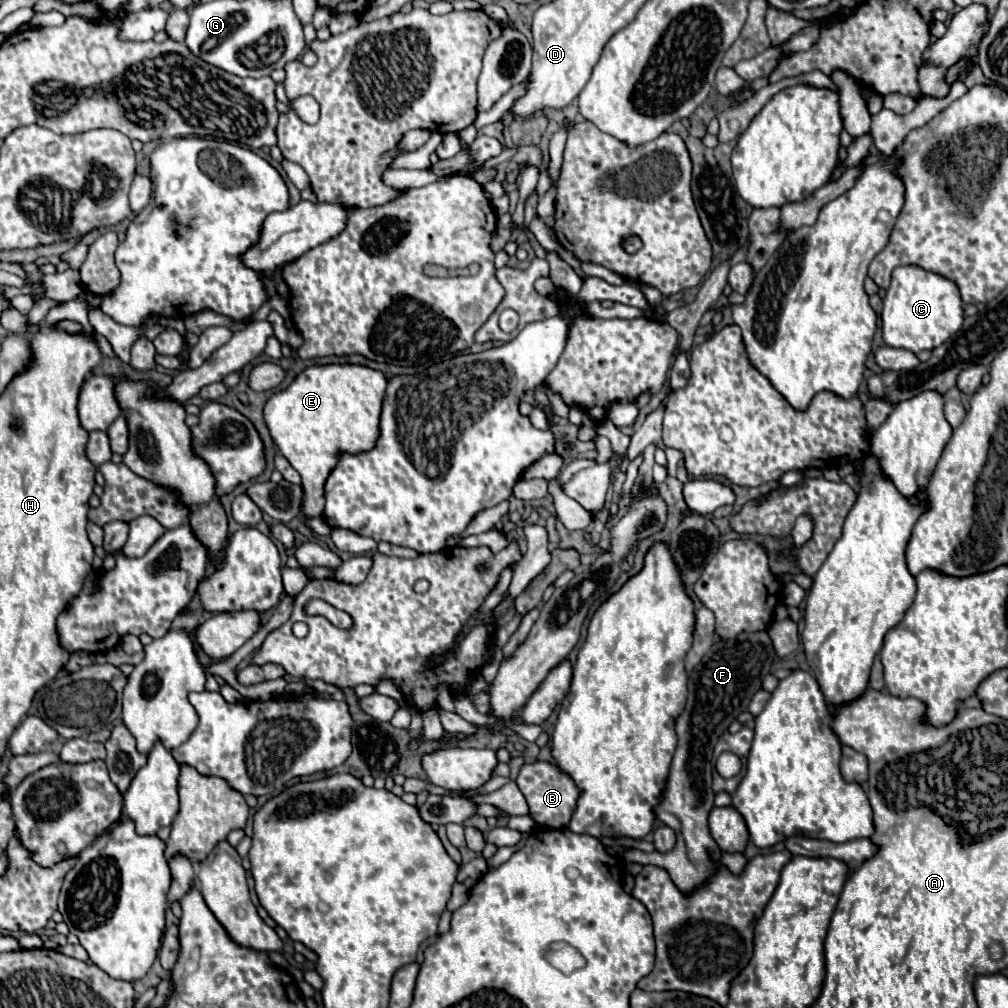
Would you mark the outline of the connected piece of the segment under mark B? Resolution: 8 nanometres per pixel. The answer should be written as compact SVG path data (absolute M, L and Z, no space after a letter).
M534 762L526 764L520 768L520 774L516 776L516 784L522 790L528 806L530 806L530 816L544 828L566 828L574 808L576 808L576 798L578 798L578 788L570 780L570 776L562 774L554 764L546 762Z

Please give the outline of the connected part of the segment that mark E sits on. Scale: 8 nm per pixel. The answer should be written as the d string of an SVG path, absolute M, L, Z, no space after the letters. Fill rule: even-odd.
M314 366L304 370L294 384L274 394L264 408L264 420L280 454L302 476L304 514L324 514L324 482L336 468L340 454L372 450L380 436L380 410L386 378L364 366Z

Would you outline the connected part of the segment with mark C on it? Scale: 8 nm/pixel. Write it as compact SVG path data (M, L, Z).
M900 266L892 274L892 284L886 290L882 310L882 336L892 348L912 350L934 350L946 342L964 322L964 304L958 286L940 274L932 274L920 266Z

